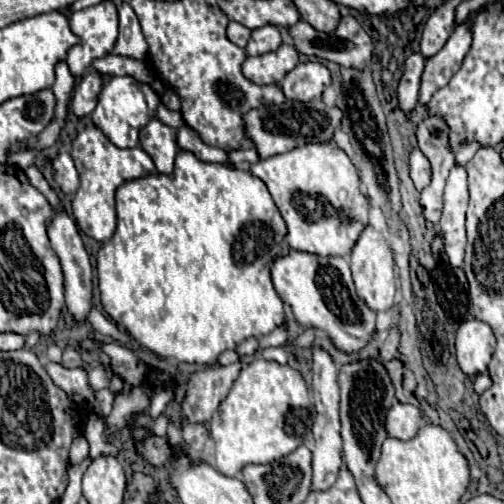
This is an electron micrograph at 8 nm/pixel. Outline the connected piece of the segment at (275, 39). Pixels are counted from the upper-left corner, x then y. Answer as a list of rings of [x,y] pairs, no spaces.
[[[263,26],[263,28],[253,30],[251,40],[249,40],[245,52],[249,56],[259,56],[259,54],[265,54],[265,52],[273,52],[275,48],[279,48],[279,44],[281,44],[281,32],[279,32],[279,28],[275,28],[275,26]]]

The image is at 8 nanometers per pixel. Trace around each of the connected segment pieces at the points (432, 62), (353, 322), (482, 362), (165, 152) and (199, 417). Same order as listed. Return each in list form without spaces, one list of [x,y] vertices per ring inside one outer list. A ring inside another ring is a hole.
[[[471,12],[461,24],[455,24],[453,34],[449,36],[447,44],[425,62],[423,78],[421,78],[421,90],[419,90],[419,102],[427,104],[431,96],[447,86],[451,76],[461,68],[461,62],[465,54],[471,48],[471,20],[475,12]]]
[[[289,250],[287,256],[277,256],[271,264],[271,280],[275,292],[287,304],[301,326],[323,330],[343,352],[361,350],[375,332],[375,312],[363,304],[355,292],[349,264],[341,256],[315,256],[299,250]]]
[[[465,320],[455,336],[457,362],[467,376],[487,374],[487,364],[495,352],[493,330],[479,320]]]
[[[153,118],[147,126],[139,130],[141,148],[151,156],[161,174],[173,172],[173,162],[177,156],[177,130]]]
[[[233,362],[227,366],[205,368],[193,372],[187,378],[187,392],[181,402],[181,412],[187,422],[209,422],[217,406],[225,400],[231,384],[239,376],[243,362]]]

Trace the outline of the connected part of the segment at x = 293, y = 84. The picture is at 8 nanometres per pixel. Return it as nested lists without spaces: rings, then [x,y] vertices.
[[[319,62],[297,64],[281,82],[281,90],[289,100],[311,102],[321,98],[323,90],[331,84],[329,70]]]

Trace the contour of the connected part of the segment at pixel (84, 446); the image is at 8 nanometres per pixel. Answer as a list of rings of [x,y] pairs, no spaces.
[[[83,436],[75,438],[73,444],[71,444],[71,448],[69,448],[69,462],[71,462],[71,464],[79,464],[81,460],[87,458],[87,454],[89,454],[89,444],[87,444],[87,440],[85,440]]]

